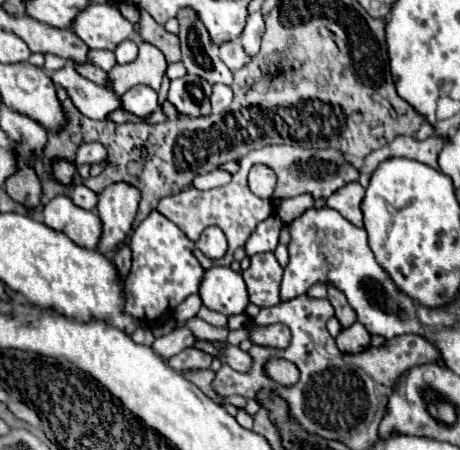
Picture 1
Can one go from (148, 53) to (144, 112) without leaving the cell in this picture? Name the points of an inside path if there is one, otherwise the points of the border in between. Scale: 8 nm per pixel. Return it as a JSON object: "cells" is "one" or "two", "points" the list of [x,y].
{"cells":"two","points":[[121,95],[124,95],[128,90],[130,90],[130,88],[139,85],[149,86],[150,88],[152,88],[152,90],[157,91]]}

